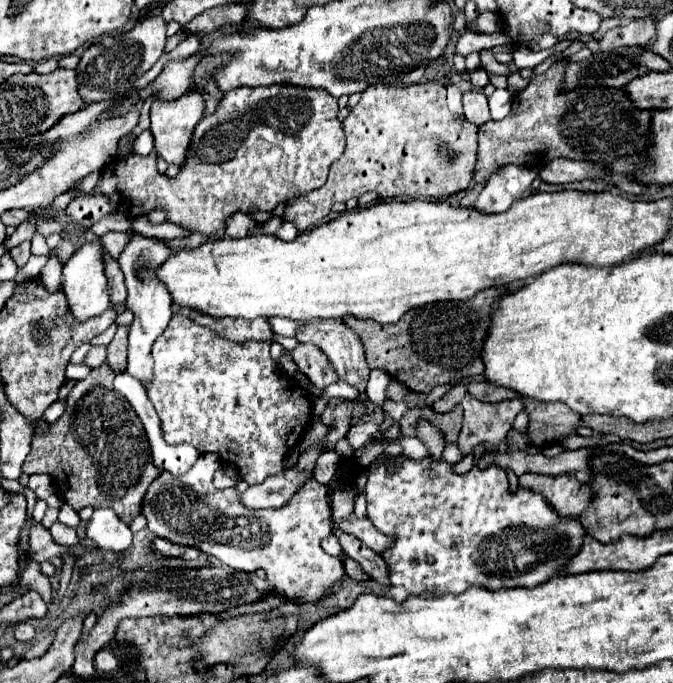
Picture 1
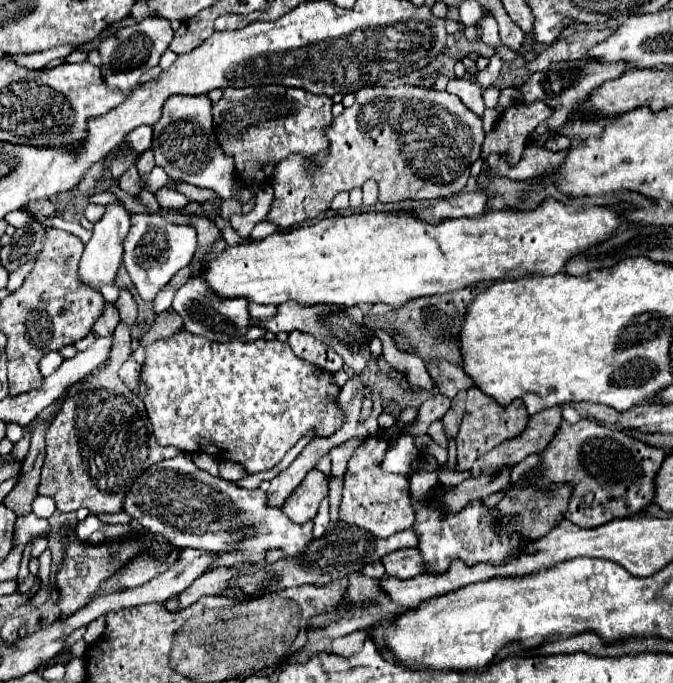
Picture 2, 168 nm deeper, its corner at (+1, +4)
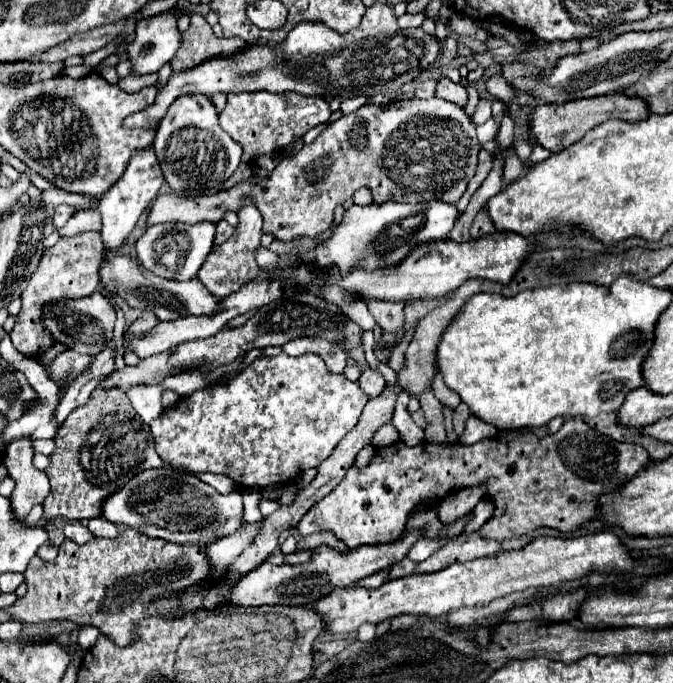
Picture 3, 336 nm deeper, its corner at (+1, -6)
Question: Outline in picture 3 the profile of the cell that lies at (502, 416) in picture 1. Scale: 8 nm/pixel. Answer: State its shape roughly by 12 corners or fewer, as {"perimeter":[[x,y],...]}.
{"perimeter":[[580,418],[542,440],[376,448],[302,516],[394,542],[420,500],[488,484],[486,538],[574,532],[646,470]]}

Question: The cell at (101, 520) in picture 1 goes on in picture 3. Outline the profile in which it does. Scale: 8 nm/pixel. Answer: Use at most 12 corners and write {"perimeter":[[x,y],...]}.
{"perimeter":[[68,522],[66,538],[88,544],[94,534],[80,522]]}

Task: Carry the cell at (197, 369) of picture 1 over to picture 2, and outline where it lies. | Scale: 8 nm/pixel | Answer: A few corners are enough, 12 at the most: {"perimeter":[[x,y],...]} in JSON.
{"perimeter":[[278,340],[146,348],[160,446],[250,474],[344,424]]}

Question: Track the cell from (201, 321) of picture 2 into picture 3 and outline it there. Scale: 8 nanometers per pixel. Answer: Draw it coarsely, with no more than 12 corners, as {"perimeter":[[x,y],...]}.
{"perimeter":[[108,254],[100,280],[110,294],[160,320],[214,316],[216,298],[198,278],[152,276]]}

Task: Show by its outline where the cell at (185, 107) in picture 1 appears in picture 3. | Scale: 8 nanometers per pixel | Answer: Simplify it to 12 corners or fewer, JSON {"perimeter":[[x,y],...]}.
{"perimeter":[[182,96],[154,152],[174,192],[216,190],[242,148],[208,96]]}

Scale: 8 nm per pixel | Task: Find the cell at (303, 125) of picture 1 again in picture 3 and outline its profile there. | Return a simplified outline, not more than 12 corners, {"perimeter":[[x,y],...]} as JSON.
{"perimeter":[[228,94],[220,126],[242,162],[330,118],[326,98]]}

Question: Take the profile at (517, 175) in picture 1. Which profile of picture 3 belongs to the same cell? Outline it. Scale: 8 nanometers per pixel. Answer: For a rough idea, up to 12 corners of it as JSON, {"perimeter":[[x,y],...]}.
{"perimeter":[[446,202],[352,206],[318,266],[398,264],[458,220]]}

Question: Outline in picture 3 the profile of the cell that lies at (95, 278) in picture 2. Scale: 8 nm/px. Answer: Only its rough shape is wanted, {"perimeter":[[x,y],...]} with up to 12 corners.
{"perimeter":[[152,146],[134,152],[102,196],[102,244],[120,252],[144,208],[162,170]]}

